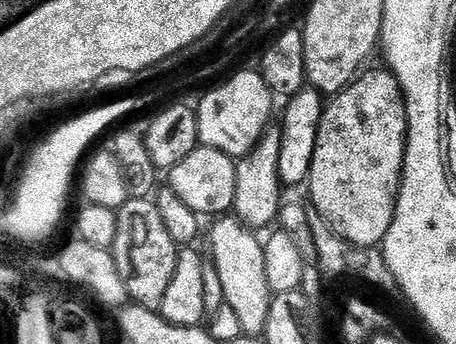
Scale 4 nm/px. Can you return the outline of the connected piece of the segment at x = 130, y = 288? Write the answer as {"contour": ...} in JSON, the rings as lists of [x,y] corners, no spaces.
{"contour":[[[129,199],[116,214],[118,235],[110,250],[116,260],[118,275],[122,275],[129,298],[143,309],[160,310],[162,299],[166,299],[166,287],[174,279],[178,246],[170,239],[162,215],[152,199]]]}

